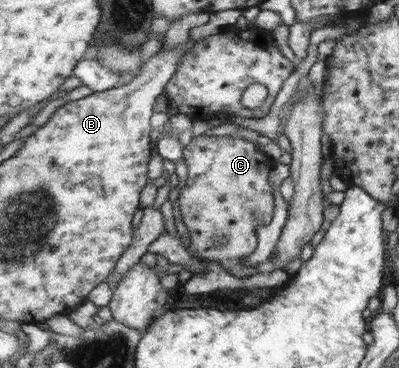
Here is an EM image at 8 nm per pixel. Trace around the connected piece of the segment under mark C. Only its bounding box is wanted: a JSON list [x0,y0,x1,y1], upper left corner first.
[178,134,277,276]

